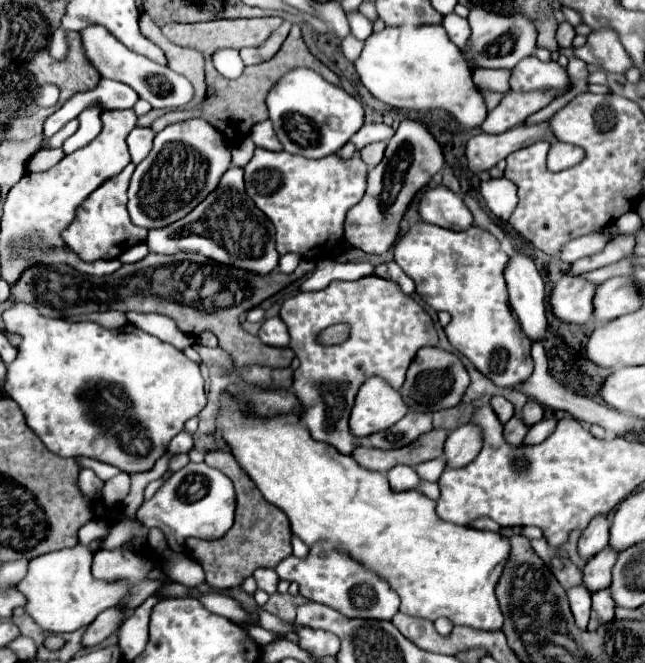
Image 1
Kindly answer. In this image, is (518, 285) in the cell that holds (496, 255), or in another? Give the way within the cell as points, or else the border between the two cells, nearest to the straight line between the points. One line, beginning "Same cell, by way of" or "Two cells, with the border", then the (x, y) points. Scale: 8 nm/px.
Two cells, with the border (520, 251), (515, 253), (510, 259), (508, 266), (504, 269), (504, 279), (508, 288), (509, 304), (517, 315), (523, 332), (531, 339), (532, 343)

